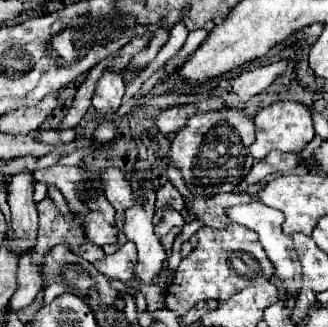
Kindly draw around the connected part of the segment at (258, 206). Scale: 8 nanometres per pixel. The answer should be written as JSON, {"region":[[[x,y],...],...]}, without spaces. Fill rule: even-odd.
{"region":[[[252,199],[250,203],[246,205],[234,205],[234,207],[228,207],[226,211],[226,217],[232,221],[232,223],[238,223],[242,227],[248,227],[252,231],[258,233],[258,239],[262,243],[262,247],[266,249],[266,255],[268,259],[276,265],[276,273],[280,275],[280,279],[284,281],[286,289],[294,295],[298,295],[300,291],[300,265],[298,265],[298,259],[296,259],[296,251],[294,251],[294,245],[292,245],[292,237],[290,235],[284,235],[282,233],[282,221],[284,221],[284,215],[268,205],[264,205],[262,201],[258,199]]]}

